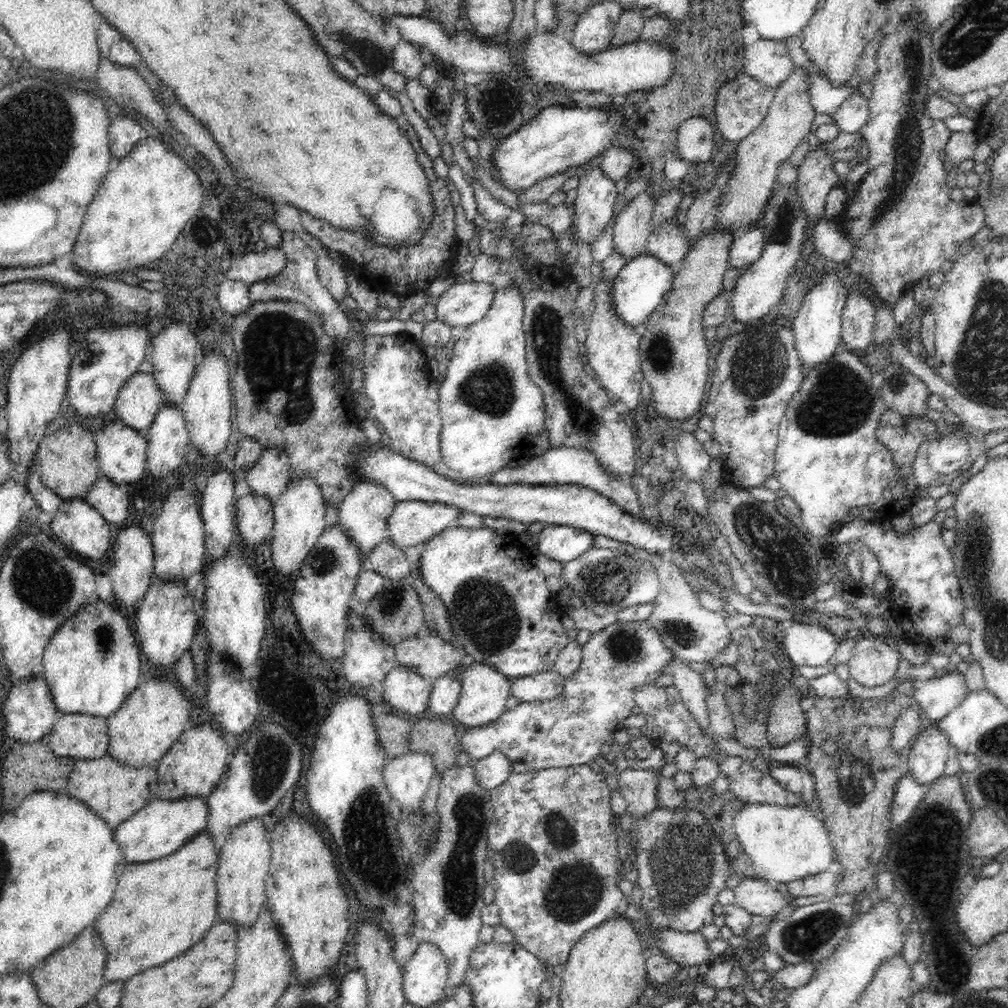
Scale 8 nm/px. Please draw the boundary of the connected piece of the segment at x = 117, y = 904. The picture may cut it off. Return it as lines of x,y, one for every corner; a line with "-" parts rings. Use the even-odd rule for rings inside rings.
203,831
170,856
124,867
112,902
93,922
107,954
106,983
126,981
180,956
201,942
218,921
215,876
219,852
212,839

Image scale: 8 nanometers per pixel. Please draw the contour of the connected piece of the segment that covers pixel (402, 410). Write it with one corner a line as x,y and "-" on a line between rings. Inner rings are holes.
407,334
375,335
364,339
361,366
363,366
363,392
370,398
373,407
370,412
378,426
388,434
389,445
398,454
408,459
420,462
436,471
439,475
448,477
452,473
445,465
440,452
441,414
439,413
439,387
434,385
434,367
429,364
424,349

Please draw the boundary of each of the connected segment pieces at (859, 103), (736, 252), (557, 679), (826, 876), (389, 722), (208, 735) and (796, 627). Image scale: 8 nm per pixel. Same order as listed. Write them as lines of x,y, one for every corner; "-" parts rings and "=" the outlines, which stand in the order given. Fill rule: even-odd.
857,89
838,106
832,117
832,122
842,132
859,132
869,117
869,99
861,95
=
752,226
740,238
734,240
729,254
729,266
744,268
745,270
762,255
765,246
765,232
763,228
=
557,671
514,679
511,682
511,695
521,702
550,701
563,694
567,682
564,679
=
834,862
824,872
796,879
787,884
791,898
798,896
822,896
834,892
835,884
841,874
841,864
=
380,714
374,718
378,740
384,747
388,759
409,752
409,740
412,733
412,719
404,720
394,714
=
210,724
196,728
191,725
160,759
157,766
157,798
176,801
196,797
208,800
228,770
233,753
232,742
226,742
220,731
214,730
=
794,621
785,632
784,648
796,667
825,666
838,649
839,639
819,624

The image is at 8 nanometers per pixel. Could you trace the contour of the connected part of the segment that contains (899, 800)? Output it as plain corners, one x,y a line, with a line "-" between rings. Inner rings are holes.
909,774
900,778
892,802
891,828
898,828
915,813
928,790
930,785
918,784

